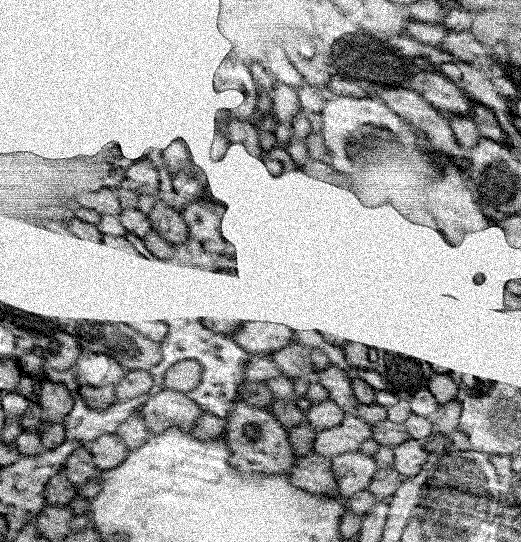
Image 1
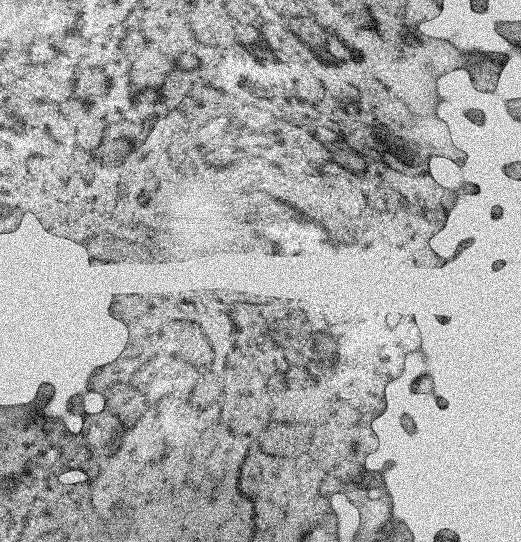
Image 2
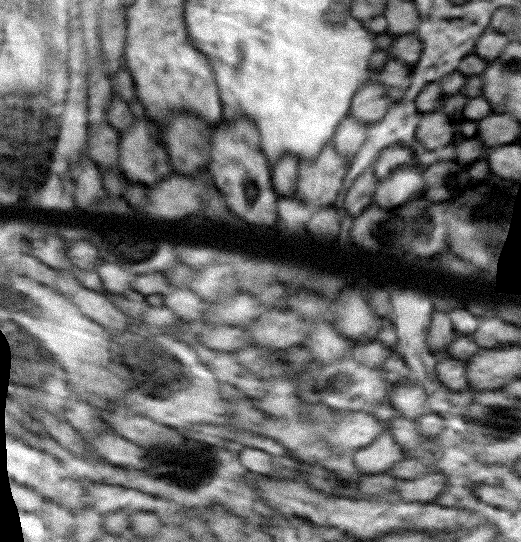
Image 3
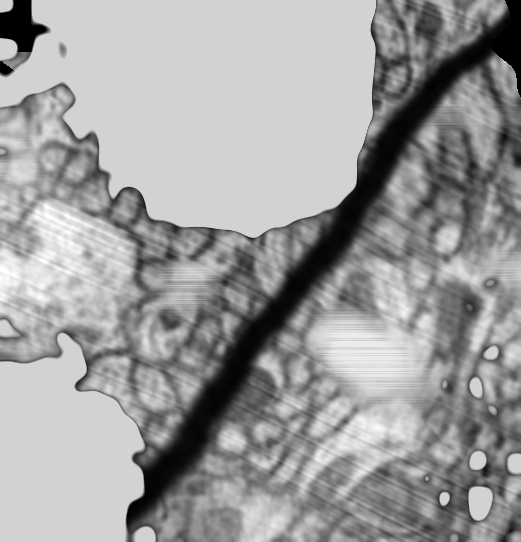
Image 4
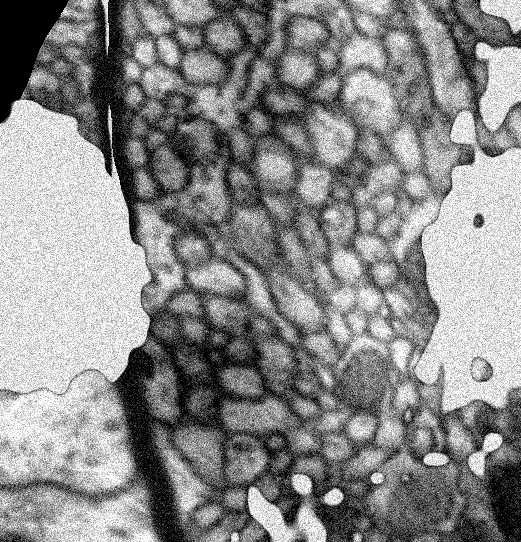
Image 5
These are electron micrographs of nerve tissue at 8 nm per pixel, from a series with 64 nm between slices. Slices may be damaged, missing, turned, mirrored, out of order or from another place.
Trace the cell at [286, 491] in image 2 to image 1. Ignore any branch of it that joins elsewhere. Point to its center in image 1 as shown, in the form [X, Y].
[305, 531]

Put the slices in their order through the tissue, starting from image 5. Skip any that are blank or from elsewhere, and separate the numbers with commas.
5, 1, 3, 4, 2

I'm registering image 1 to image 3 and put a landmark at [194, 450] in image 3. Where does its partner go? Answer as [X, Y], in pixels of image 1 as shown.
[351, 71]

